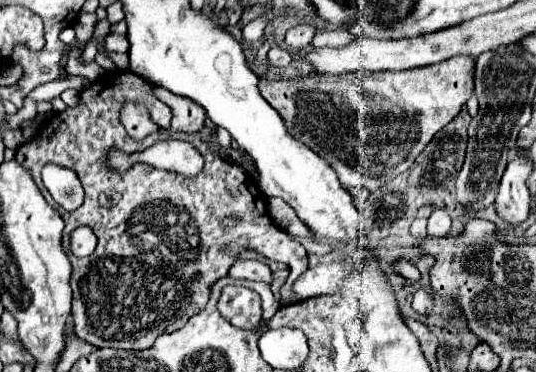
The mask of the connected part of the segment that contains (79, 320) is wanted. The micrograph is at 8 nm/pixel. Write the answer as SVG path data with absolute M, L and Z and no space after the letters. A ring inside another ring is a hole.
M120 70L106 72L102 78L98 78L96 82L92 82L88 88L80 92L80 104L76 108L66 108L64 112L56 112L48 116L48 122L36 134L38 140L34 138L28 142L28 152L24 154L24 160L22 160L22 166L30 170L34 182L38 184L44 196L48 196L48 192L40 180L40 170L44 164L50 164L50 162L74 170L84 186L86 202L82 204L82 208L74 212L66 212L58 208L56 212L66 222L66 242L70 232L74 232L78 226L90 226L92 232L98 236L98 246L88 258L76 258L70 250L66 252L74 268L72 280L70 280L70 286L74 290L74 300L72 300L74 330L78 338L90 342L96 348L144 350L154 344L156 336L180 330L190 316L198 314L206 306L212 284L218 278L228 274L230 266L238 260L238 254L244 250L254 250L268 260L284 262L290 266L290 277L286 279L280 290L282 304L288 304L294 299L292 284L300 274L308 270L308 258L306 258L304 246L274 224L274 220L268 214L268 198L262 196L262 192L258 196L256 186L252 196L252 182L248 180L246 170L238 164L226 162L224 158L208 150L206 140L214 134L214 128L202 128L194 134L180 134L180 138L184 136L182 140L204 138L206 164L200 170L200 174L196 174L194 178L186 178L174 172L164 172L148 164L134 164L124 174L118 174L106 168L106 156L112 146L122 152L142 152L144 148L148 148L150 144L158 140L172 138L172 134L164 130L168 128L168 124L164 122L164 106L166 104L154 96L154 86L142 80L140 76L136 76L134 72L120 72ZM126 100L146 102L152 120L160 124L162 130L156 132L154 136L148 136L142 142L132 140L118 120L118 112ZM228 214L234 214L240 218L240 224L234 226L232 230L224 230L220 224L220 220Z

